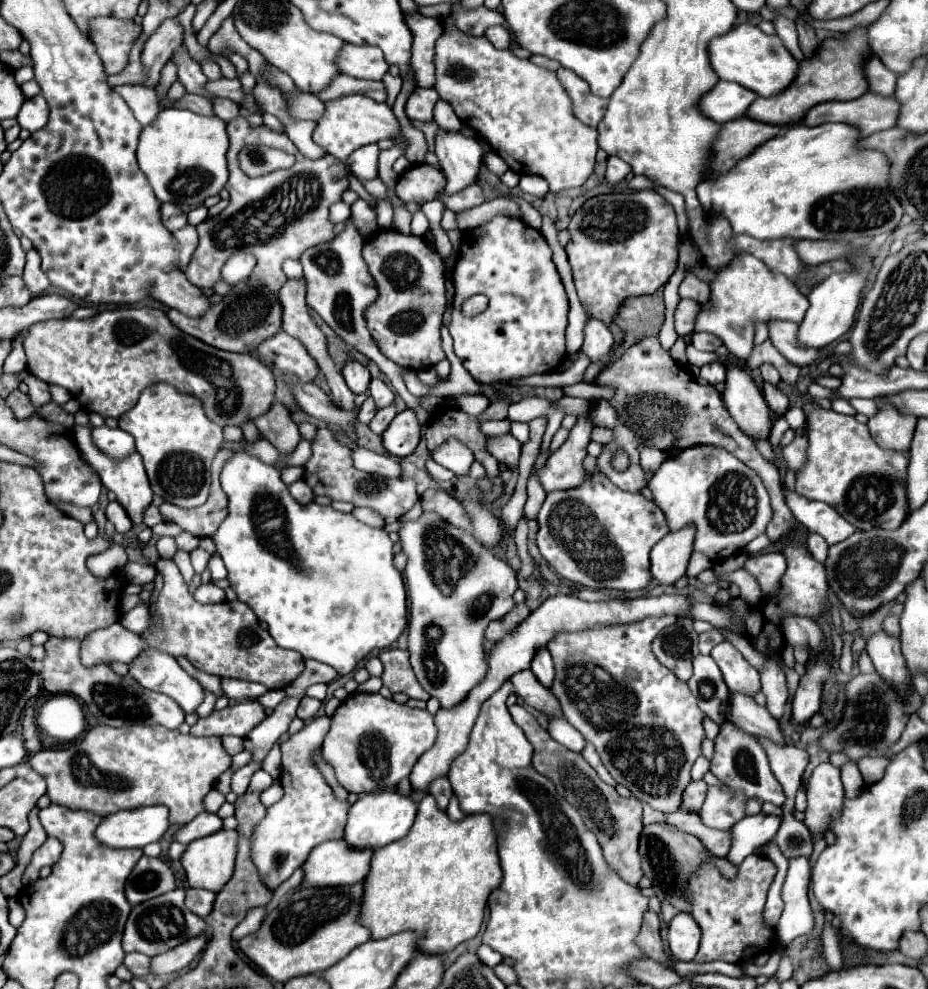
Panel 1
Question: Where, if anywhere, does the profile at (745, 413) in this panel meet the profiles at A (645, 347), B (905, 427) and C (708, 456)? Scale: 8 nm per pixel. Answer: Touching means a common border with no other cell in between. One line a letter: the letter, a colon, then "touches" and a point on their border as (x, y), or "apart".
A: touches (735, 420)
B: apart
C: apart

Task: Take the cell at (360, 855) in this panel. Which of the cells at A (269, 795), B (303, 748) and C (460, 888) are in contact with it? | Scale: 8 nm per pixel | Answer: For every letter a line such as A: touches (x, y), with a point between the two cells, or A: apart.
A: apart
B: touches (317, 845)
C: touches (370, 864)

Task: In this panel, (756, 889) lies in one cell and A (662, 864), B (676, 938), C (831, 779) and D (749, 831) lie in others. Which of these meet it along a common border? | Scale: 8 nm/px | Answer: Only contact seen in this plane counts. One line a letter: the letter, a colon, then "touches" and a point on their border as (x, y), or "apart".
A: touches (719, 873)
B: touches (700, 934)
C: apart
D: touches (746, 857)

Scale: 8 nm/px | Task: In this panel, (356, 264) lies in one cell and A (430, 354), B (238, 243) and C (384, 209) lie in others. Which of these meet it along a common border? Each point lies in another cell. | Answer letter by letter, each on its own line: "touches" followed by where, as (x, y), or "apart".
A: touches (369, 306)
B: touches (316, 245)
C: apart

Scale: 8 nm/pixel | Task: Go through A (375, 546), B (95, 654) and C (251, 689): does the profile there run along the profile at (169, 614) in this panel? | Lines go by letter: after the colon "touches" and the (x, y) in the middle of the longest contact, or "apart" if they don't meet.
A: touches (268, 631)
B: touches (143, 641)
C: touches (246, 680)

